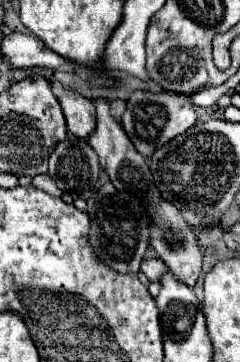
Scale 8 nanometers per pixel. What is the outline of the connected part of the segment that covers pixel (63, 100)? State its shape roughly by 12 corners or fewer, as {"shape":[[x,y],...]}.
{"shape":[[64,89],[68,131],[86,139],[96,127],[94,103]]}

